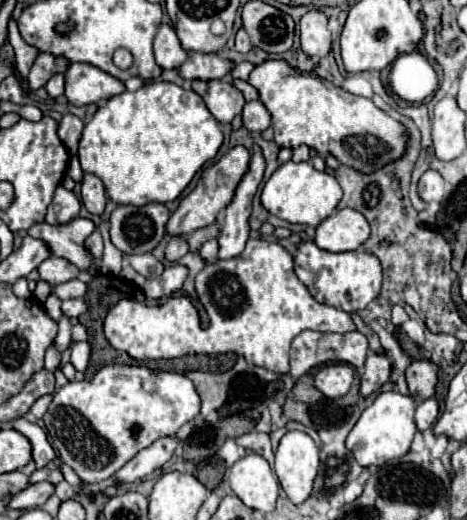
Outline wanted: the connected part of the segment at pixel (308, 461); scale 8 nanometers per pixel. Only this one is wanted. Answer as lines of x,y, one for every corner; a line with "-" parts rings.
299,430
287,432
275,450
275,472
293,504
301,504
311,496
317,468
319,448
313,438

